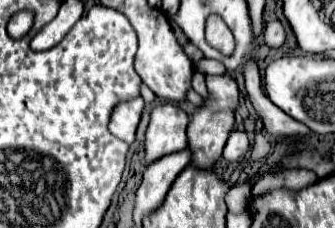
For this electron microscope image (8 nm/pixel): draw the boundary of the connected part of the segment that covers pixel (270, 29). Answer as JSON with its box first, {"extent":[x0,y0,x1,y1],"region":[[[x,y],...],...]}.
{"extent":[263,20,285,48],"region":[[[279,20],[267,22],[265,24],[265,32],[263,32],[263,40],[269,48],[279,48],[285,42],[285,28],[281,26]]]}

